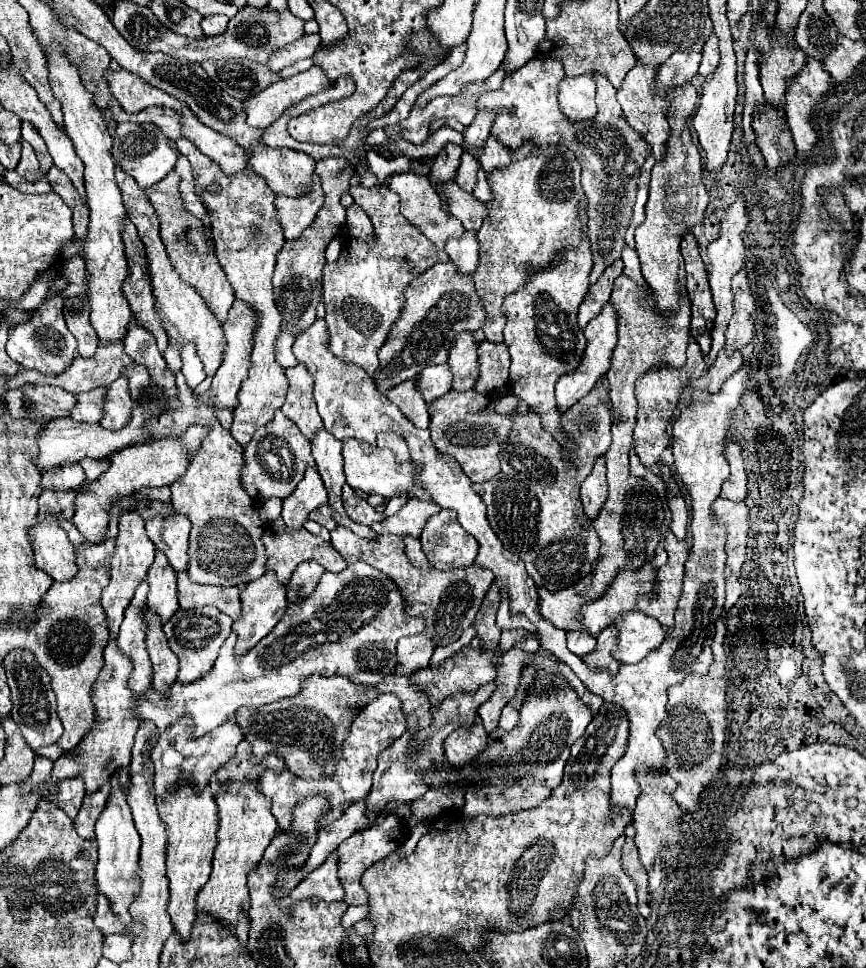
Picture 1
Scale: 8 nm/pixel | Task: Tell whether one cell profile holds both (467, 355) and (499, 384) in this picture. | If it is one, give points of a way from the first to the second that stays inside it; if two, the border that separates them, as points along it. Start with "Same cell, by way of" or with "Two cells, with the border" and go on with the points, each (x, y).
Two cells, with the border (475, 387), (477, 380), (480, 376), (480, 362), (478, 357), (478, 347), (480, 341)

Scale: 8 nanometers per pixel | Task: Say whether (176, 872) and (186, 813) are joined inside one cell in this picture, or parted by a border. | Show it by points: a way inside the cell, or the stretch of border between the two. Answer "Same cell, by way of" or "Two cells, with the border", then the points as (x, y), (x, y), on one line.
Same cell, by way of (176, 866), (180, 855)

